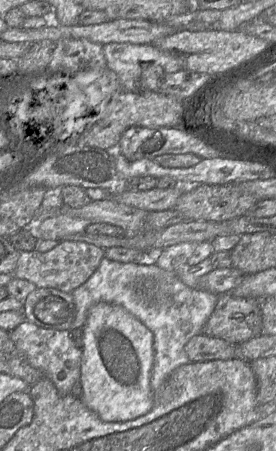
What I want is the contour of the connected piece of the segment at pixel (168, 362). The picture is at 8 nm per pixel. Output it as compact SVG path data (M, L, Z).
M103 257L95 272L74 289L71 295L76 306L76 318L72 330L83 327L88 310L94 304L106 302L123 307L153 333L154 362L151 372L153 390L159 389L176 368L190 363L185 345L192 337L203 334L205 324L218 299L218 295L189 288L176 276L175 271L164 270L156 264L121 263L106 257Z

